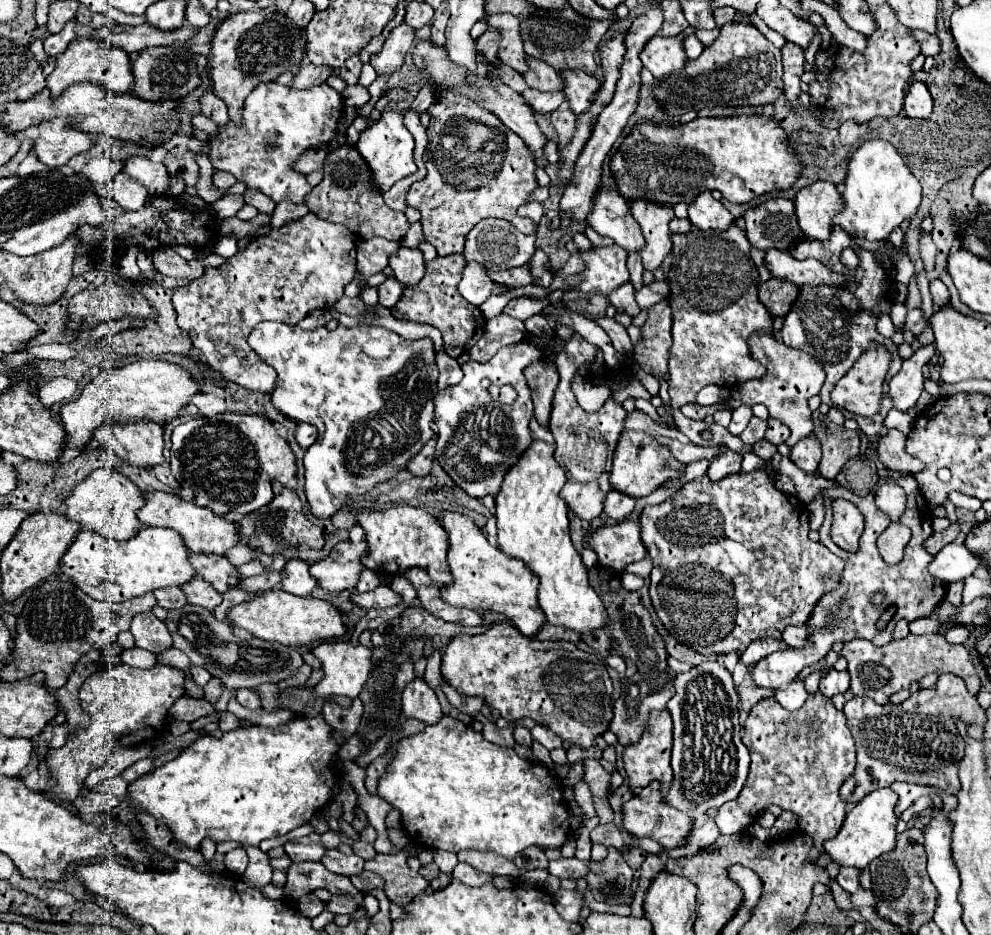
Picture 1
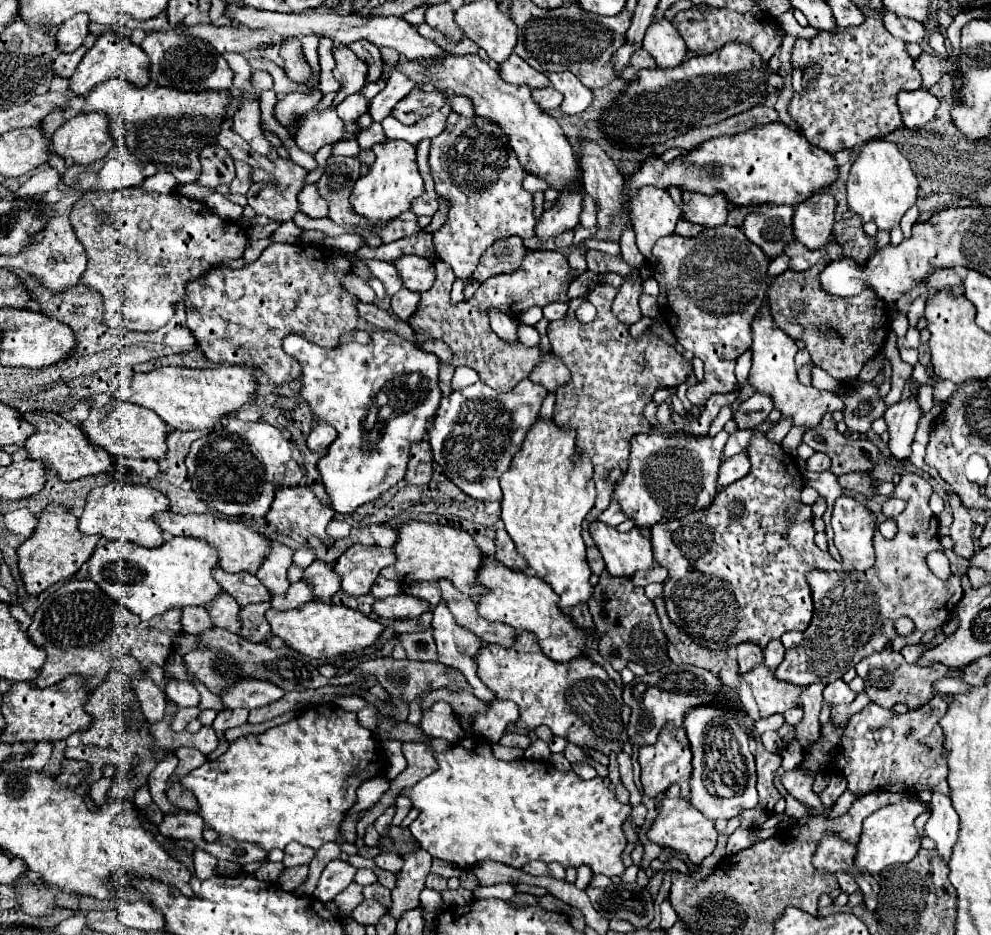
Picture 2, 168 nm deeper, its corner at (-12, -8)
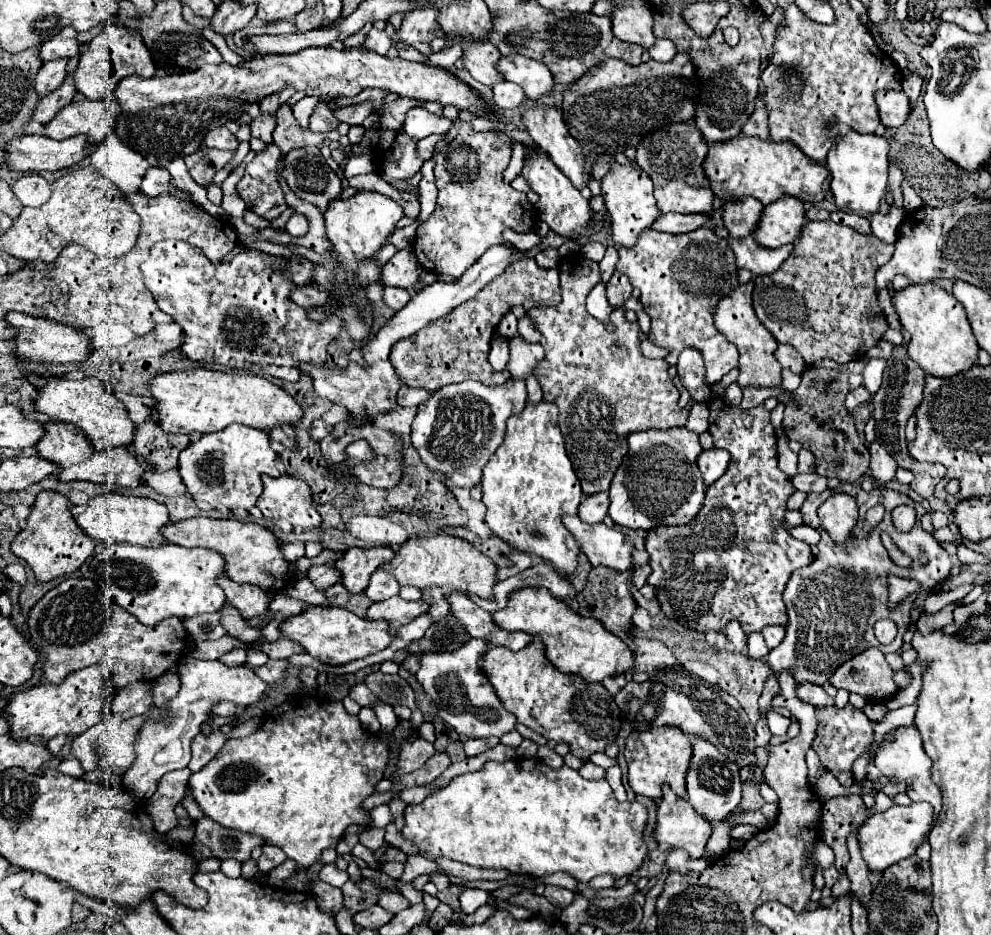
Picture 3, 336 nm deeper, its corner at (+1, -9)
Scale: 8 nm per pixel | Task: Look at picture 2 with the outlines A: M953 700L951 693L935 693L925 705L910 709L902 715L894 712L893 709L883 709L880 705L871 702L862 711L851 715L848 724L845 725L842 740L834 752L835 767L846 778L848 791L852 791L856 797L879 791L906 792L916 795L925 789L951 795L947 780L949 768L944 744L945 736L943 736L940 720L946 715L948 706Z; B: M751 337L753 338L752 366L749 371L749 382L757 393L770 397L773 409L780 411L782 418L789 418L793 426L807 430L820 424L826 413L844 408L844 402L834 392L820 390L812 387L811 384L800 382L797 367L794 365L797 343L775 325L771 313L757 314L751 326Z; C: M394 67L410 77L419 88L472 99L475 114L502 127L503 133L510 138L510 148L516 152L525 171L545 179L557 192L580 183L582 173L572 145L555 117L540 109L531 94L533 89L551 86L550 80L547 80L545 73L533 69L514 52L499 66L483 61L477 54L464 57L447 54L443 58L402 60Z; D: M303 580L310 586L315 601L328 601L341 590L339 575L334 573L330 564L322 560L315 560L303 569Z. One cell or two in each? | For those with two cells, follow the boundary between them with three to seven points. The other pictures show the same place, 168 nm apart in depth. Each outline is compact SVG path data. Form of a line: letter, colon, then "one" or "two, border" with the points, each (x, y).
A: one
B: one
C: two, border (496, 66), (499, 75), (504, 80), (514, 84), (527, 85), (531, 89)
D: one

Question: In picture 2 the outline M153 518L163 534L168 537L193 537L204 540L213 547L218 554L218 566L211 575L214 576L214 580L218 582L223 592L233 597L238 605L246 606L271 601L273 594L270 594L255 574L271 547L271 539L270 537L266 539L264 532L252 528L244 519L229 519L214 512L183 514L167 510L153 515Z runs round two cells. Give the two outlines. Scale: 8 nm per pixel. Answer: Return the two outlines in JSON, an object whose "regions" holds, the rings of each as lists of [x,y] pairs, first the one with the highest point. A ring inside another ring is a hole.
{"regions":[[[[172,510],[157,513],[153,518],[163,534],[168,537],[186,536],[206,541],[218,554],[218,566],[228,573],[255,574],[271,547],[270,537],[266,539],[264,532],[252,528],[244,519],[229,519],[214,512],[183,514],[173,513]]],[[[217,566],[211,572],[223,592],[228,593],[240,606],[260,604],[262,601],[271,601],[273,594],[262,585],[256,574],[239,572],[228,573]]]]}

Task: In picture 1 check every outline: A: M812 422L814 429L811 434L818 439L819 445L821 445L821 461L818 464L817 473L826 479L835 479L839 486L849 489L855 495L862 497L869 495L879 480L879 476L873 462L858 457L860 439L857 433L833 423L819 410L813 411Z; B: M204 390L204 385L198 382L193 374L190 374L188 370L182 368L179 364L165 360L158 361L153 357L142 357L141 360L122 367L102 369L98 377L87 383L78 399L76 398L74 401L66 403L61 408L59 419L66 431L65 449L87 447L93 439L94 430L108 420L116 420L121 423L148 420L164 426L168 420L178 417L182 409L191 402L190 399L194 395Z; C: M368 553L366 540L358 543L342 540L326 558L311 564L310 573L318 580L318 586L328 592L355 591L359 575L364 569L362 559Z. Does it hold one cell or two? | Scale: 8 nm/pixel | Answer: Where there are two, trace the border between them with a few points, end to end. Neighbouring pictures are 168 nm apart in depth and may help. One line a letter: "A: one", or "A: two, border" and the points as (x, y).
A: two, border (857, 456), (850, 458), (841, 467), (835, 478)
B: one
C: one

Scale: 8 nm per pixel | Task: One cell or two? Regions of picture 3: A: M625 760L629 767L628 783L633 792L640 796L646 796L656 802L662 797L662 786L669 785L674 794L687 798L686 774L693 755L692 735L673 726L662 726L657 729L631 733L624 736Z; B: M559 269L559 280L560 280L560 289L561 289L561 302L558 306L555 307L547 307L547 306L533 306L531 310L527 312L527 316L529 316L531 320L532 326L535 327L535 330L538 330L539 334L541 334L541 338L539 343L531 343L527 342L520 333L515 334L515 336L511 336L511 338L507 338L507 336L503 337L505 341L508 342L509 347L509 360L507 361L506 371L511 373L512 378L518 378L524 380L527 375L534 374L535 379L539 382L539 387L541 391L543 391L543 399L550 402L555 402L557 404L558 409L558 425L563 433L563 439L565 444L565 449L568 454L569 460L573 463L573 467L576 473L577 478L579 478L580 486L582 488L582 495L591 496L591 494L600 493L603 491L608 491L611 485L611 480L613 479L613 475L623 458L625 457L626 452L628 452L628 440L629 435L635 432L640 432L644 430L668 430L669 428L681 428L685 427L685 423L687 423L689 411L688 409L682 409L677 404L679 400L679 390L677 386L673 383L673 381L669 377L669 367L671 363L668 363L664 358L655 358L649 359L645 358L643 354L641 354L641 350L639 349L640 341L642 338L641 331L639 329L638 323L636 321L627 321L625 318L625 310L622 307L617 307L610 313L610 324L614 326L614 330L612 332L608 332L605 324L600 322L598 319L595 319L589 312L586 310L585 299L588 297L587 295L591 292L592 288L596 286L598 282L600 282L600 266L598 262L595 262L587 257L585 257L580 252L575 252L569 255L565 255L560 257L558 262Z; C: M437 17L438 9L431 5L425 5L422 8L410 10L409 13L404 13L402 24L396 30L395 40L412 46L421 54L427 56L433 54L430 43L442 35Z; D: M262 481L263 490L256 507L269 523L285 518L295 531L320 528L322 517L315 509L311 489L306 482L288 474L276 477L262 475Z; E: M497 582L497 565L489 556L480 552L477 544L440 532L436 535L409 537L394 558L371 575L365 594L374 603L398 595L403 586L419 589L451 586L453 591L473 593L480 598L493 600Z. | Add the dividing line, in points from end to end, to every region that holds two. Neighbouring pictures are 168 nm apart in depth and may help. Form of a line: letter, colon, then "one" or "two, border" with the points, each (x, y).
A: one
B: two, border (540, 342), (543, 348), (543, 357), (532, 372)
C: one
D: one
E: two, border (380, 567), (388, 571), (400, 586)

